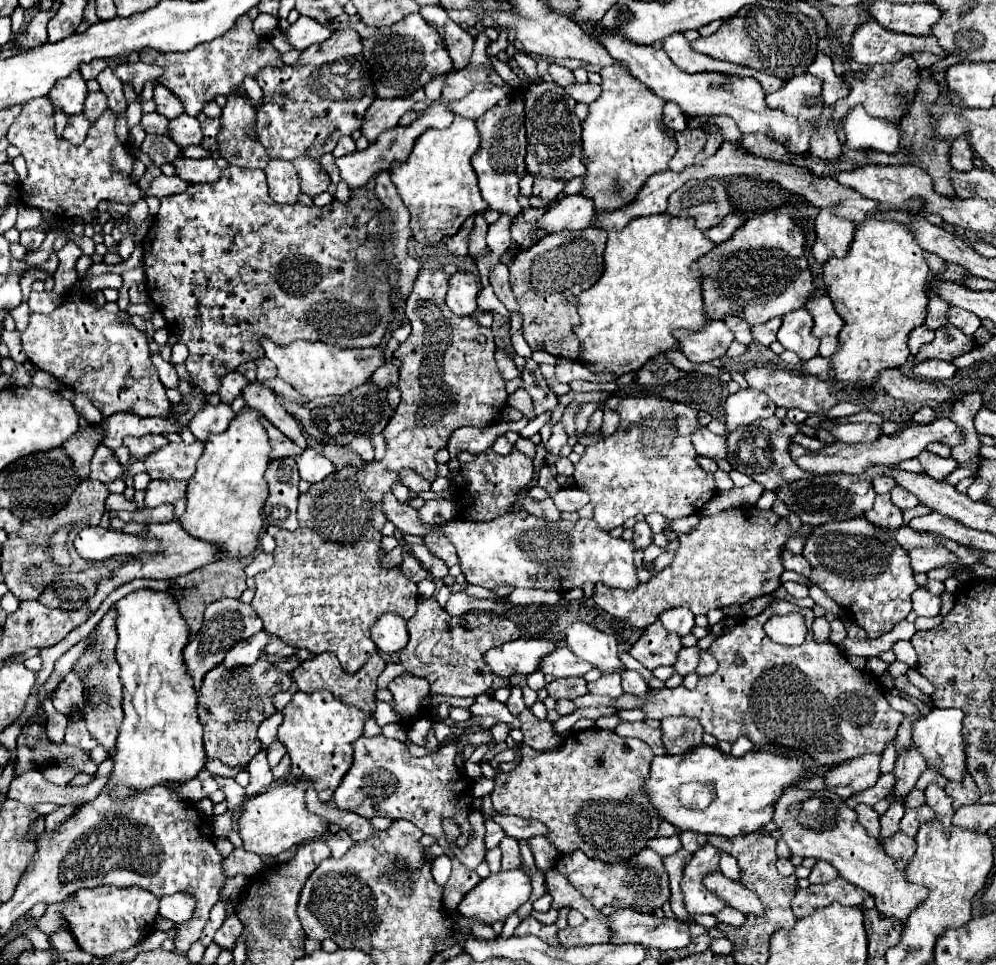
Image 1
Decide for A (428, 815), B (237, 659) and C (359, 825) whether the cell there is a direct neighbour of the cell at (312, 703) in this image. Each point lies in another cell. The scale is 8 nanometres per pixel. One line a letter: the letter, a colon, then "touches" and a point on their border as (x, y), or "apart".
A: touches (347, 769)
B: apart
C: touches (316, 791)

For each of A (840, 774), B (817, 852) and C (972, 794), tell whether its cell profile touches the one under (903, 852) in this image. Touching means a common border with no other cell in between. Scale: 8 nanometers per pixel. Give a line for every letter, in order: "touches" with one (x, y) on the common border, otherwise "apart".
A: apart
B: touches (892, 857)
C: apart

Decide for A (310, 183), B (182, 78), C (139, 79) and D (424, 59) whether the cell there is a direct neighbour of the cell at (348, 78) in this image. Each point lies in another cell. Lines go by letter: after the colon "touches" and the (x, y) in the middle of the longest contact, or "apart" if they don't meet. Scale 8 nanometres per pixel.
A: touches (305, 156)
B: touches (266, 66)
C: apart
D: touches (360, 41)

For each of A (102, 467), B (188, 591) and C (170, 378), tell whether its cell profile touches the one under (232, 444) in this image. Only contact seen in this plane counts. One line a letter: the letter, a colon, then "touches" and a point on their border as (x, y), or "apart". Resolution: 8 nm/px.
A: apart
B: touches (233, 558)
C: apart

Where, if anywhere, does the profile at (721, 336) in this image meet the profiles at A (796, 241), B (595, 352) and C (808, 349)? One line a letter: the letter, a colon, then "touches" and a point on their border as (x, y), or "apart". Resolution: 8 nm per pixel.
A: touches (715, 319)
B: touches (686, 329)
C: apart

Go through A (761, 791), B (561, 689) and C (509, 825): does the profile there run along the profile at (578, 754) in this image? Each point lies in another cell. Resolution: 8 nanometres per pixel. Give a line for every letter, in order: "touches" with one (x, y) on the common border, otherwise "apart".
A: touches (647, 793)
B: apart
C: touches (528, 818)

